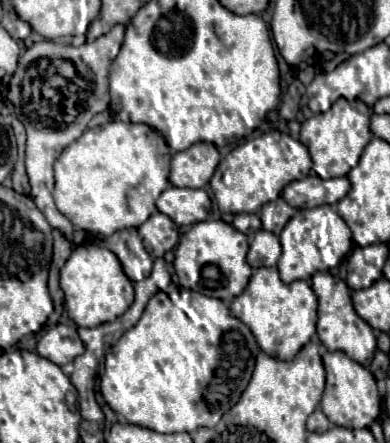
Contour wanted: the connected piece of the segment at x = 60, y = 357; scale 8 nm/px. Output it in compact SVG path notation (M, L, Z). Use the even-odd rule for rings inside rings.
M58 324L38 340L36 350L42 358L48 358L54 364L62 366L66 362L72 362L86 348L84 348L84 342L80 340L78 332L76 332L76 326Z

